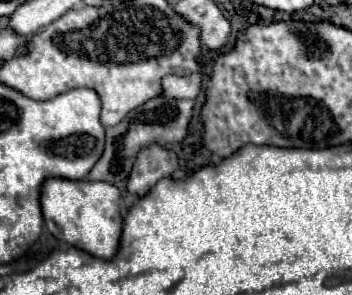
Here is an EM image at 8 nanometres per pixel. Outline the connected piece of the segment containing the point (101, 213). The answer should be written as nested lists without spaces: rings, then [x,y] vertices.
[[[47,178],[41,188],[41,210],[45,226],[55,238],[63,238],[67,244],[105,260],[117,252],[123,228],[117,186],[109,182]]]

